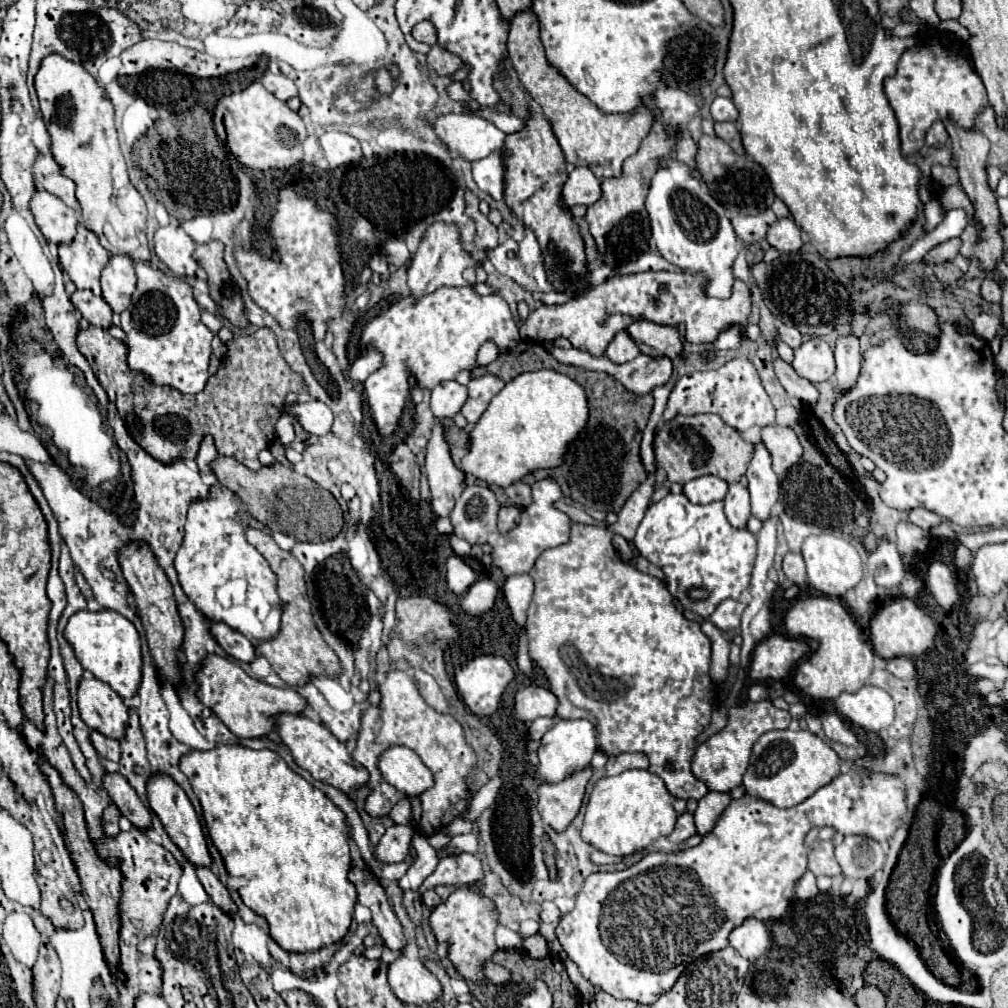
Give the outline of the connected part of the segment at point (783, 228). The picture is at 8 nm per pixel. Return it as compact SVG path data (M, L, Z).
M792 218L778 220L776 224L770 226L768 236L766 236L768 244L784 254L796 252L802 246L802 230L796 226L796 222L790 222L790 220Z

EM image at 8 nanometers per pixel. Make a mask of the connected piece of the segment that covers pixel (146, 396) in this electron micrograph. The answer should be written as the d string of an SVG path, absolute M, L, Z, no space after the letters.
M90 326L88 330L80 330L80 334L78 334L78 348L86 356L90 366L94 368L98 382L102 384L102 388L106 392L112 390L116 394L114 404L118 408L120 418L124 420L124 424L128 428L128 434L152 458L156 458L162 464L172 464L174 460L180 460L180 458L194 460L204 436L212 436L214 446L220 456L232 456L238 462L242 462L244 466L258 470L258 468L262 468L262 464L258 460L258 452L268 448L274 442L274 438L276 438L274 426L278 422L278 416L284 410L286 396L290 392L300 392L302 388L306 388L306 382L284 360L284 356L278 350L276 336L270 328L260 328L252 336L234 336L232 340L226 342L226 346L228 346L228 352L224 358L226 364L218 366L218 372L214 376L210 376L202 394L186 396L174 388L150 384L150 380L146 380L146 376L142 376L142 372L130 370L126 364L126 352L128 352L126 344L116 340L108 330Z

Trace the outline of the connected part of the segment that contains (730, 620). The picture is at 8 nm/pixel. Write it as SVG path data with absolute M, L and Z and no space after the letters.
M724 600L716 612L710 616L710 622L720 630L734 630L740 626L740 618L744 612L744 604L738 600Z

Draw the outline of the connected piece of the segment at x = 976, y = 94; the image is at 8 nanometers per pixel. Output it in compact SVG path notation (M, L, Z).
M938 30L920 32L918 44L902 54L898 72L884 80L884 92L898 118L904 156L914 154L924 146L926 130L936 120L950 118L960 128L970 130L976 126L978 116L988 106L986 88L982 78L974 72L966 48L952 34Z

